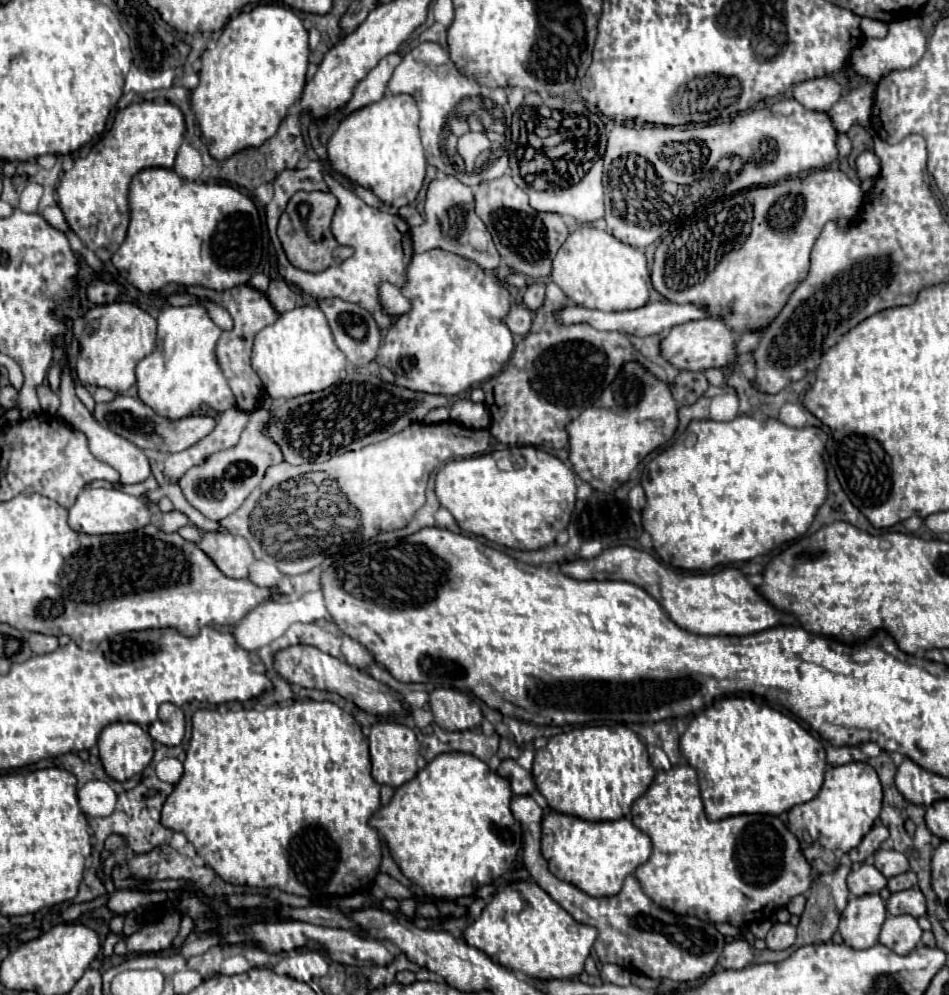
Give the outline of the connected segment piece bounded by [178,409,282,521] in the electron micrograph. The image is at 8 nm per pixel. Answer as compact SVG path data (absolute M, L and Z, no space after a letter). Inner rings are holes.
M266 409L254 411L236 447L214 453L204 465L196 465L188 469L186 475L178 481L188 503L196 507L204 517L212 521L220 521L230 513L234 513L242 505L242 501L252 493L252 489L262 483L264 471L270 465L276 465L282 461L280 449L262 435L262 427L268 419L270 419L270 413Z

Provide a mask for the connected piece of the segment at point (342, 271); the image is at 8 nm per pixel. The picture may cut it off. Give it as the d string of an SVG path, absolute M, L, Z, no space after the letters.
M336 183L334 193L338 199L338 207L332 219L332 235L340 245L352 247L354 255L346 259L344 263L332 265L322 273L308 273L296 269L284 253L278 255L278 269L280 275L298 285L306 295L310 295L314 301L330 299L330 297L340 297L344 301L352 301L364 309L368 309L376 323L386 331L392 323L392 315L388 315L382 309L378 287L380 283L392 283L396 287L402 287L406 283L406 267L412 259L412 239L408 235L408 229L404 229L404 221L396 215L382 213L374 207L368 207L360 197L356 197L352 191L344 189L340 183Z

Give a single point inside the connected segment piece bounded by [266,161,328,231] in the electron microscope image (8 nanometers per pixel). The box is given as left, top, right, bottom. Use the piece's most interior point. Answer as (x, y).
(288, 182)

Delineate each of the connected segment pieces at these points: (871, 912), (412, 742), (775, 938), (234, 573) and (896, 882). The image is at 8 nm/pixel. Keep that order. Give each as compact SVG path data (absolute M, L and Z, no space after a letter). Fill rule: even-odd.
M880 895L850 899L840 919L840 935L844 943L852 949L868 949L876 945L886 915L886 903Z
M376 723L368 735L372 777L380 785L400 787L406 783L404 765L416 765L420 743L412 729L400 723Z
M776 923L768 935L766 935L766 945L768 949L774 951L782 951L788 949L796 939L796 927L792 927L790 923Z
M228 531L204 533L198 547L216 563L224 575L232 579L244 579L248 575L248 567L254 563L248 541Z
M906 871L902 875L896 875L892 879L888 879L888 889L892 893L898 893L898 891L904 891L904 889L912 889L918 885L918 877L914 871Z

